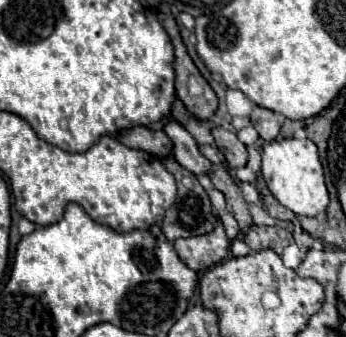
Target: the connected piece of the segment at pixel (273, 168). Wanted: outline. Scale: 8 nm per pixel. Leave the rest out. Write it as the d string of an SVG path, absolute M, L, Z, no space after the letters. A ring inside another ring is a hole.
M283 138L265 144L261 174L275 200L297 216L317 216L325 212L329 204L329 194L323 180L323 166L319 162L317 146L309 138Z

